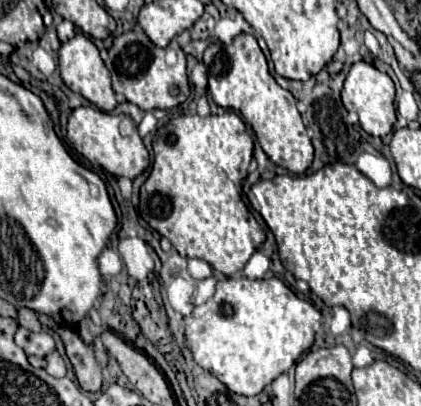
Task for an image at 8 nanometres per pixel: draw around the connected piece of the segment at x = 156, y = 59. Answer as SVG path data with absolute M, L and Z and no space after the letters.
M131 30L121 36L115 36L113 46L109 48L107 68L111 72L113 90L123 94L127 102L137 104L141 110L149 112L155 108L173 108L189 96L189 82L187 82L187 60L176 39L166 48L157 48L145 36L143 30Z

